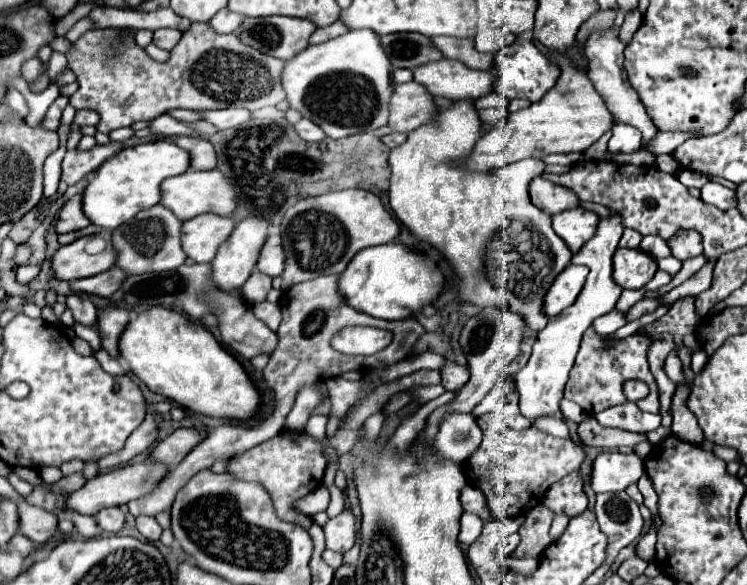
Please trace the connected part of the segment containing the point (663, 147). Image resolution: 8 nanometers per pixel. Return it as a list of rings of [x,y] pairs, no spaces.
[[[659,132],[655,134],[655,140],[647,142],[649,144],[649,150],[653,150],[655,154],[671,154],[683,140],[687,138],[693,138],[693,134],[685,134],[685,132]]]

